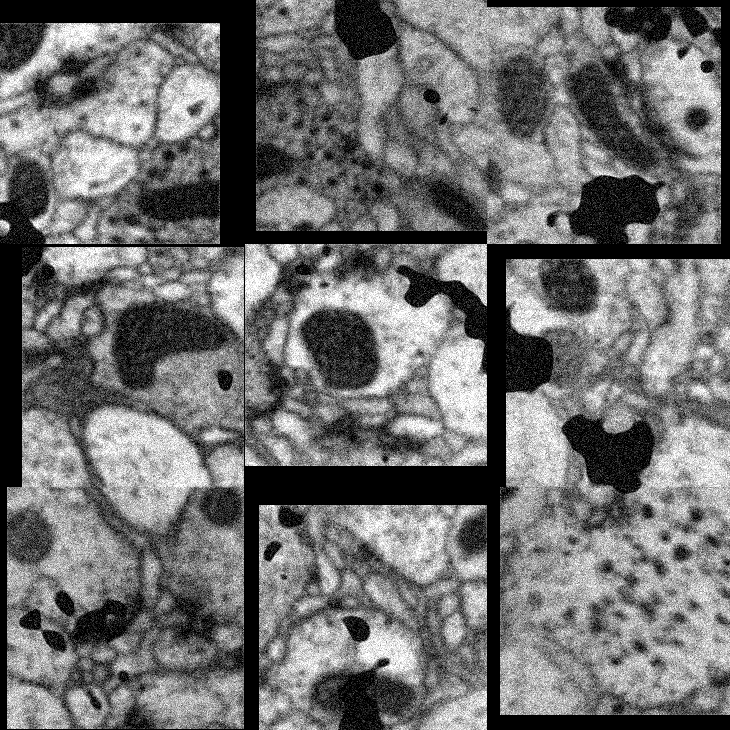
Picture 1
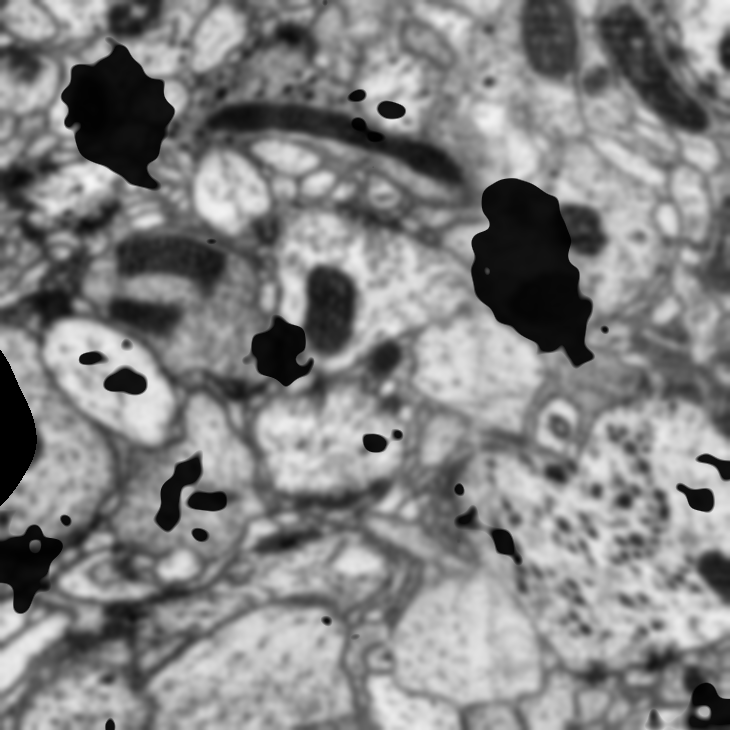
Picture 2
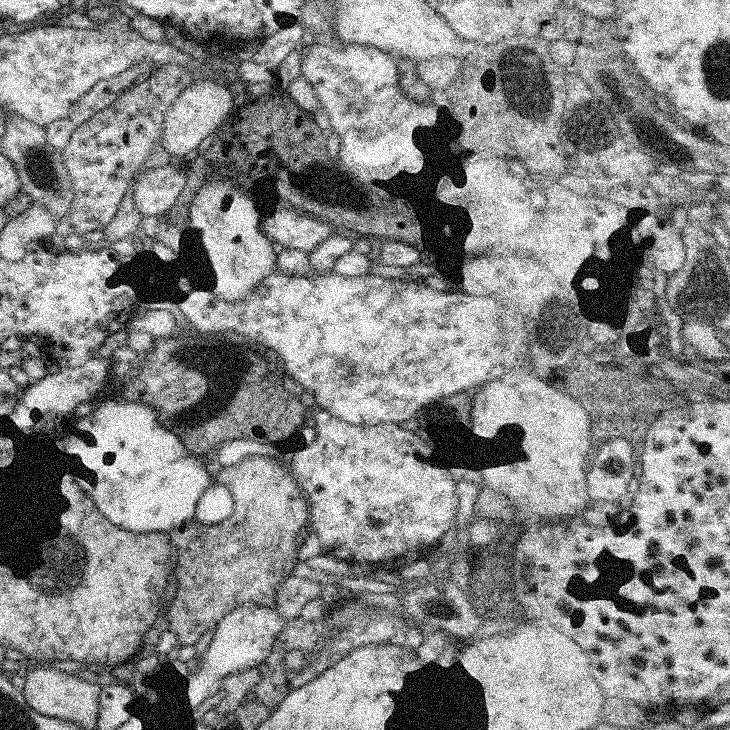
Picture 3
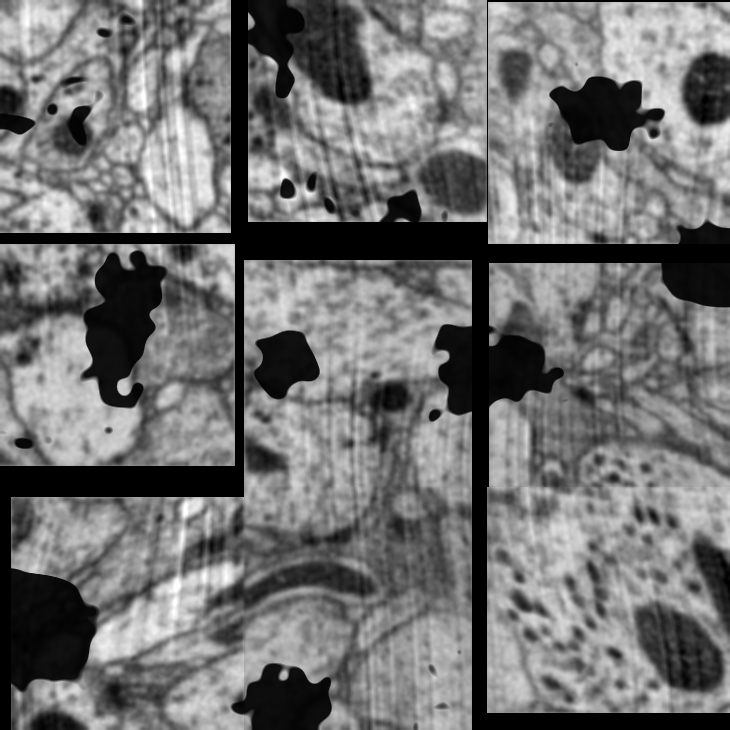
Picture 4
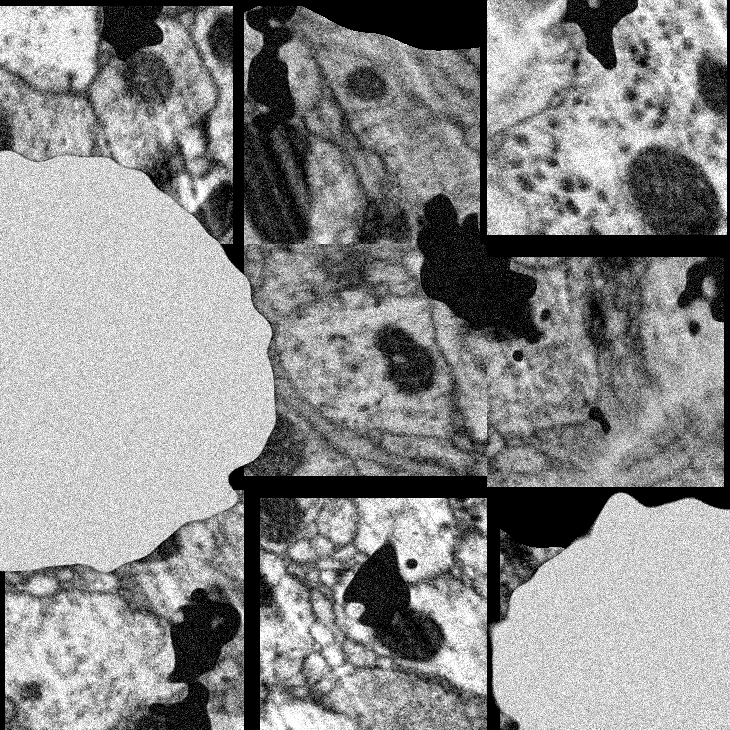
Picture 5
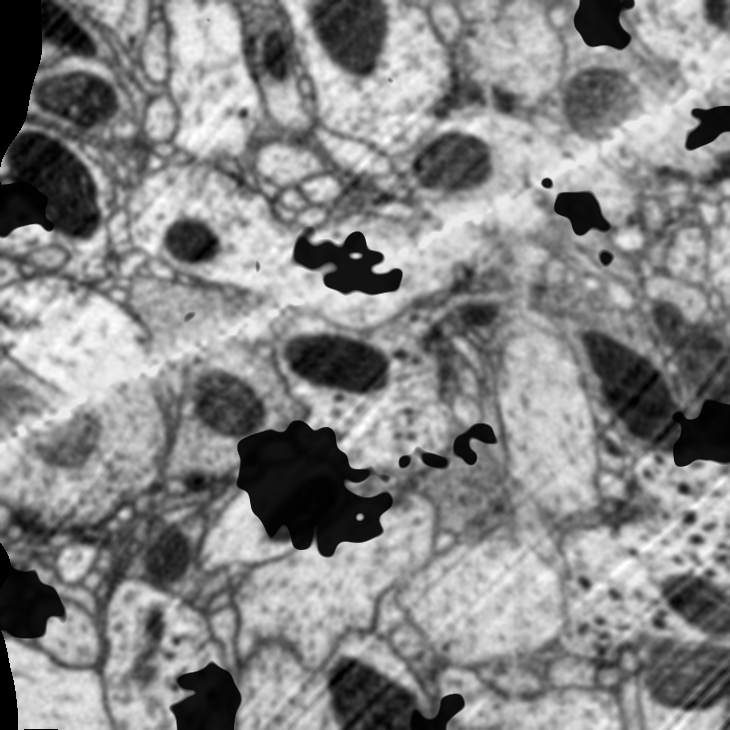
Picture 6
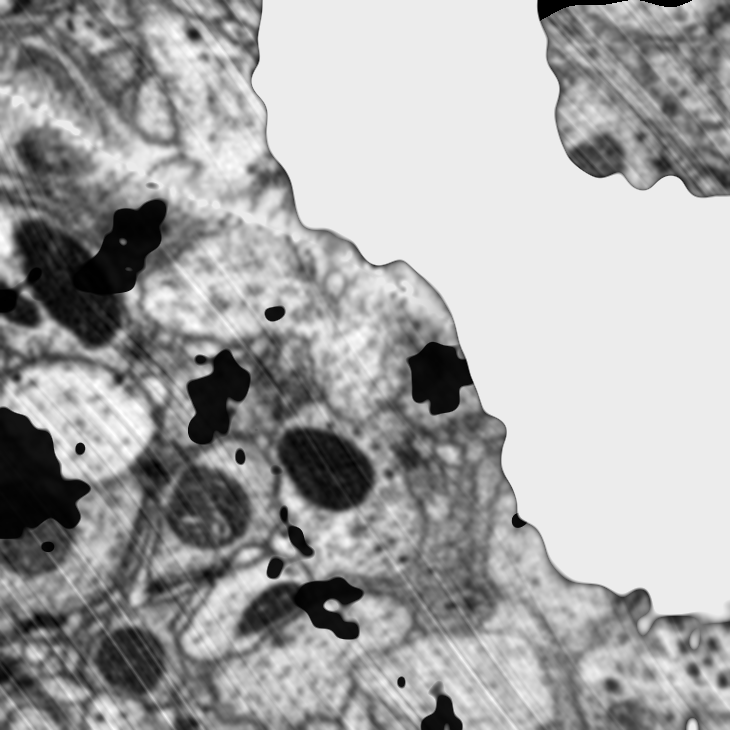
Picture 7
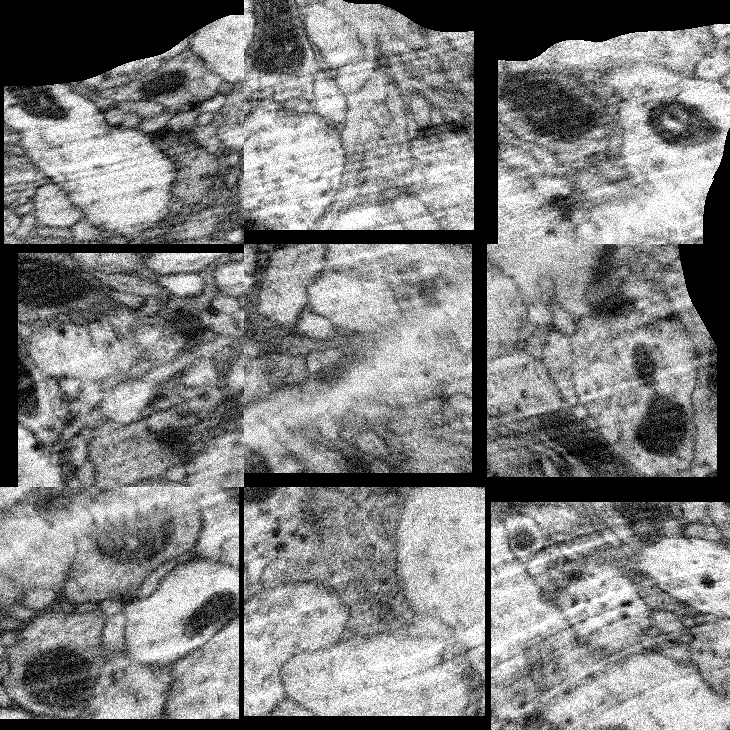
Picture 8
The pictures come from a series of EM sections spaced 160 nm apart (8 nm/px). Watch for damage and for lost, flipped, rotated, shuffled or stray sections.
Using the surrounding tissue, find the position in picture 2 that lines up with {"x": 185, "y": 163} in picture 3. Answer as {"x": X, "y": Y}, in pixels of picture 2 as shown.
{"x": 196, "y": 84}

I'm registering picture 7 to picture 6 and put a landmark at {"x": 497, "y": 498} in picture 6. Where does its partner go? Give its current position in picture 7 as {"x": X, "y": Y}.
{"x": 475, "y": 599}

